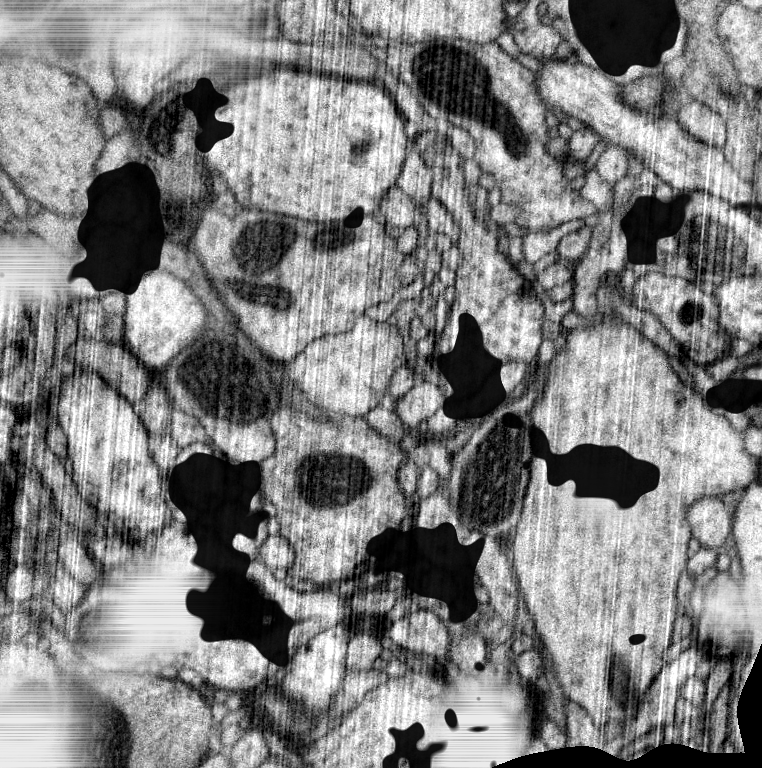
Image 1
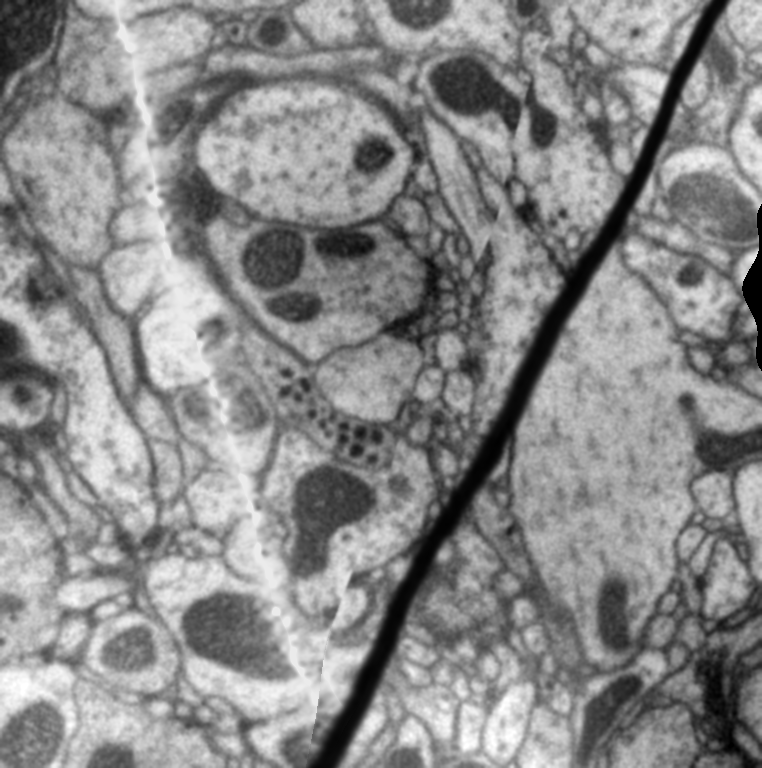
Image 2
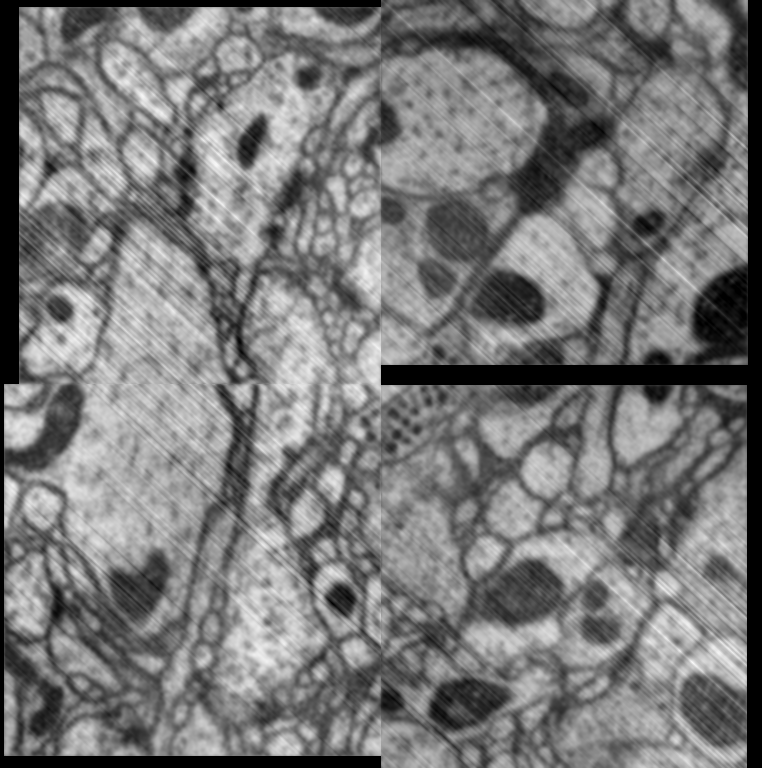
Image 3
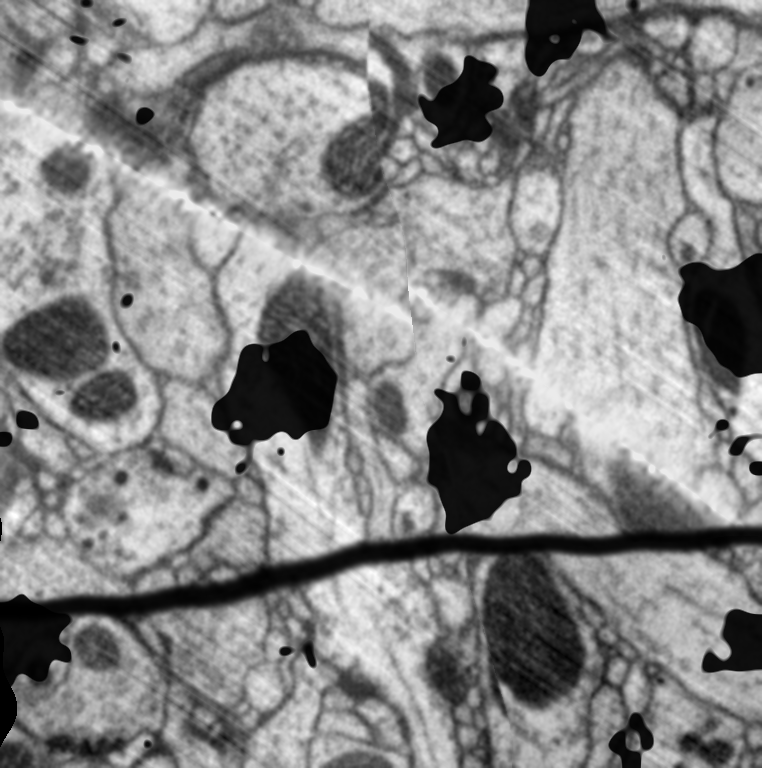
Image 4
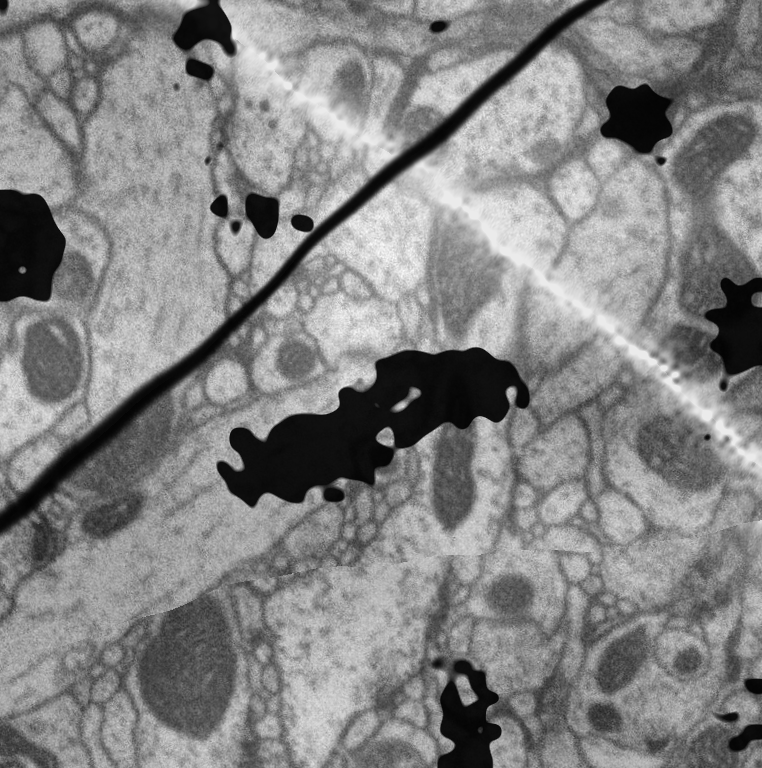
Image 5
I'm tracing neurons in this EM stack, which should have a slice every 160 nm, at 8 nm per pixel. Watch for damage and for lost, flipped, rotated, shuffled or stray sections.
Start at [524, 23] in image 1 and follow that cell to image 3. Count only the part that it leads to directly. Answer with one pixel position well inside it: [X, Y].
[237, 53]

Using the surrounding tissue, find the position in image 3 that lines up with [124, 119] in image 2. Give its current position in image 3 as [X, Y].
[626, 73]

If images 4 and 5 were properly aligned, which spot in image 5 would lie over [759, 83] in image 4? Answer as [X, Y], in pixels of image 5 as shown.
[11, 99]

